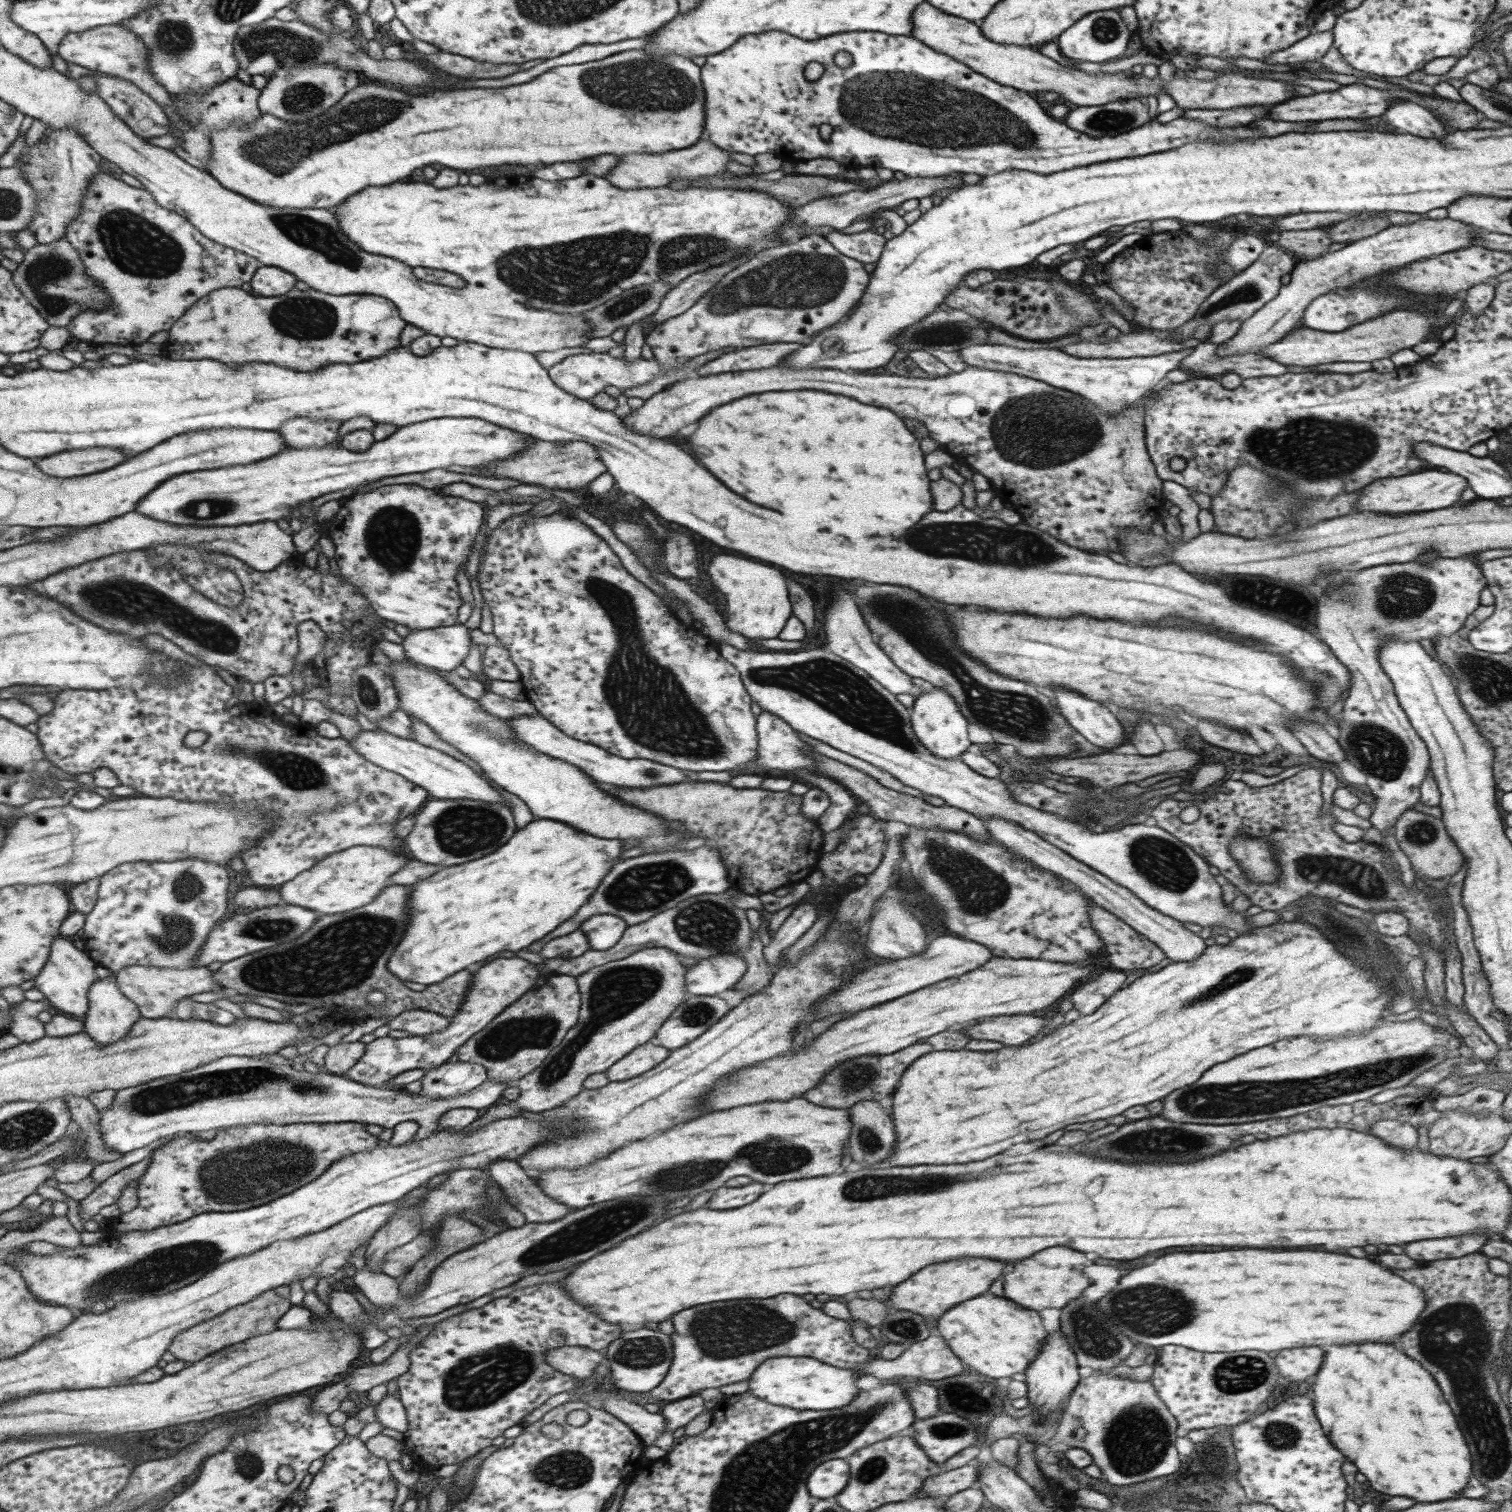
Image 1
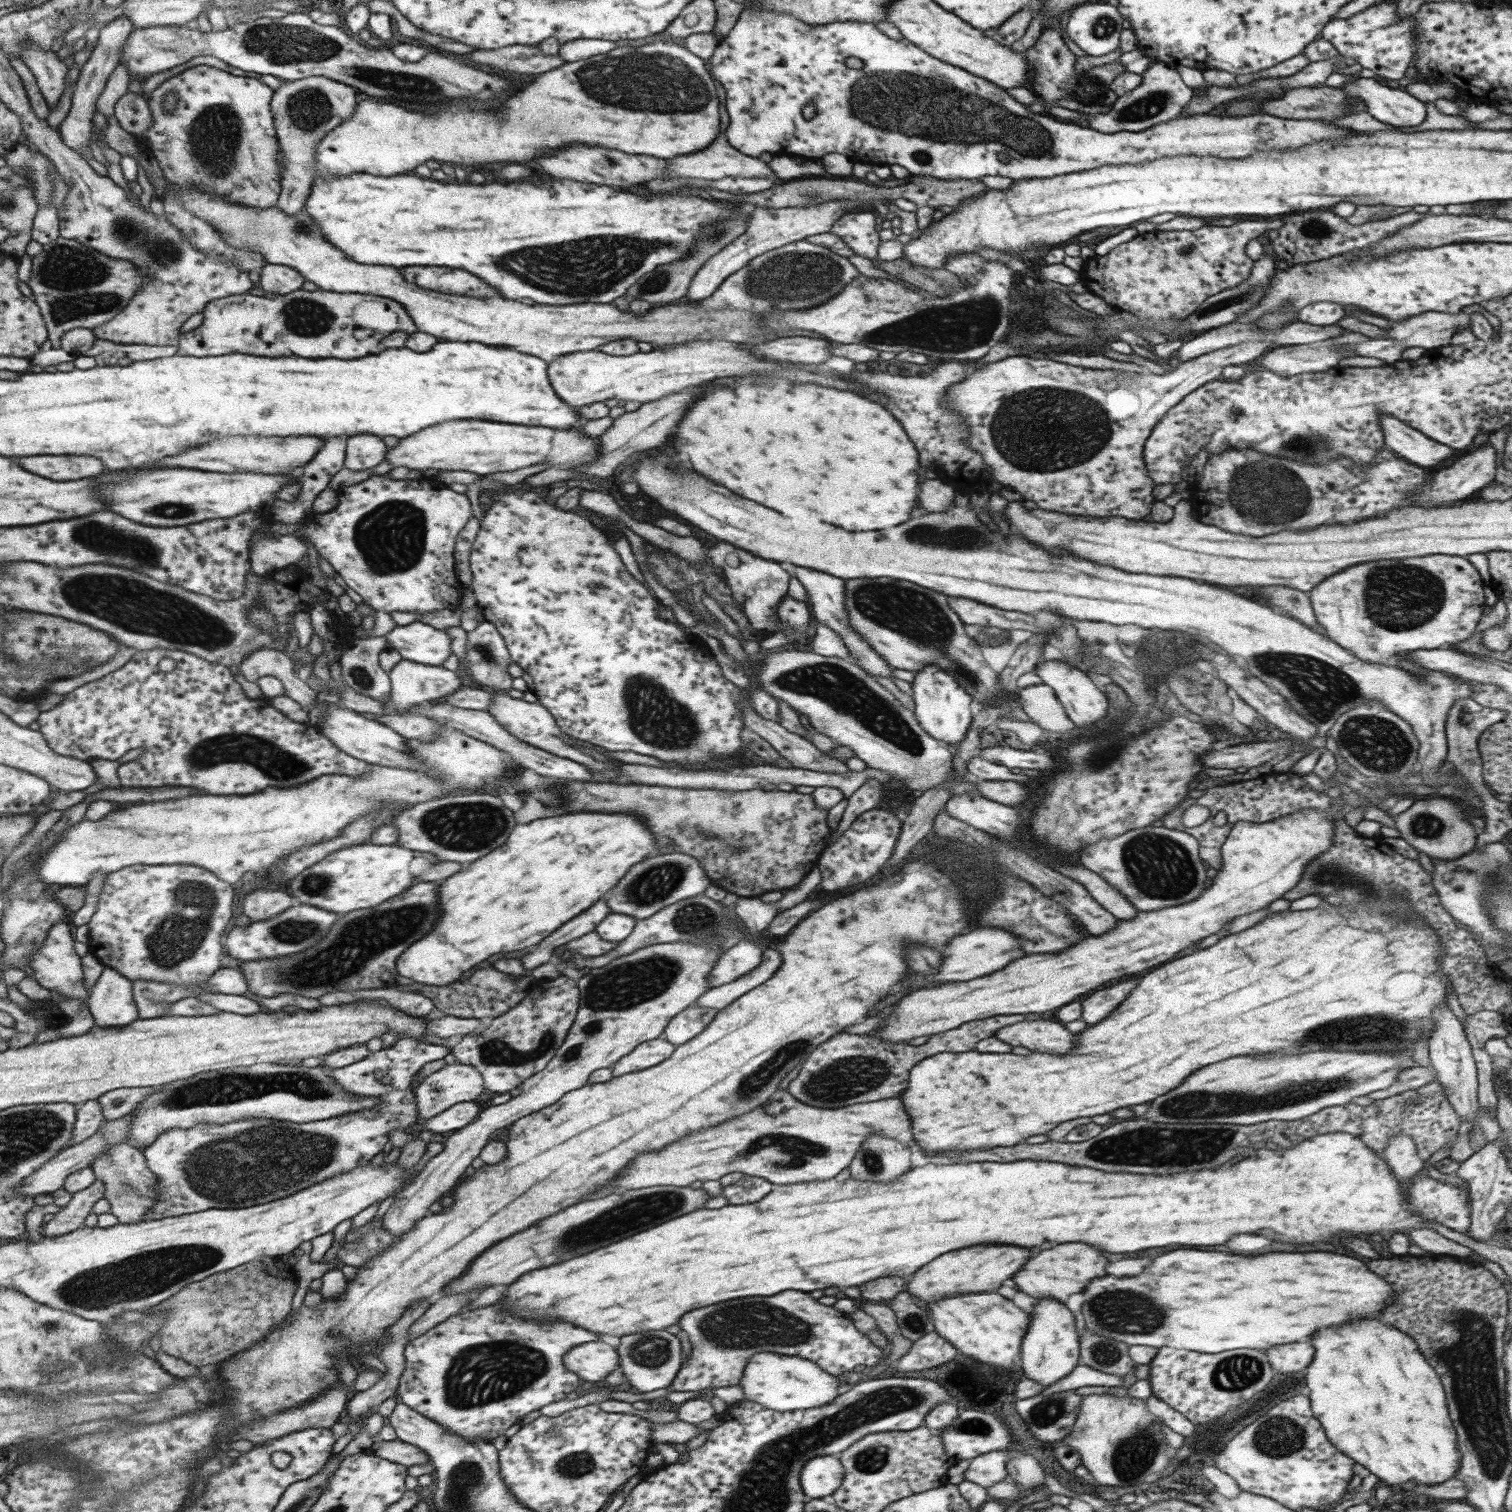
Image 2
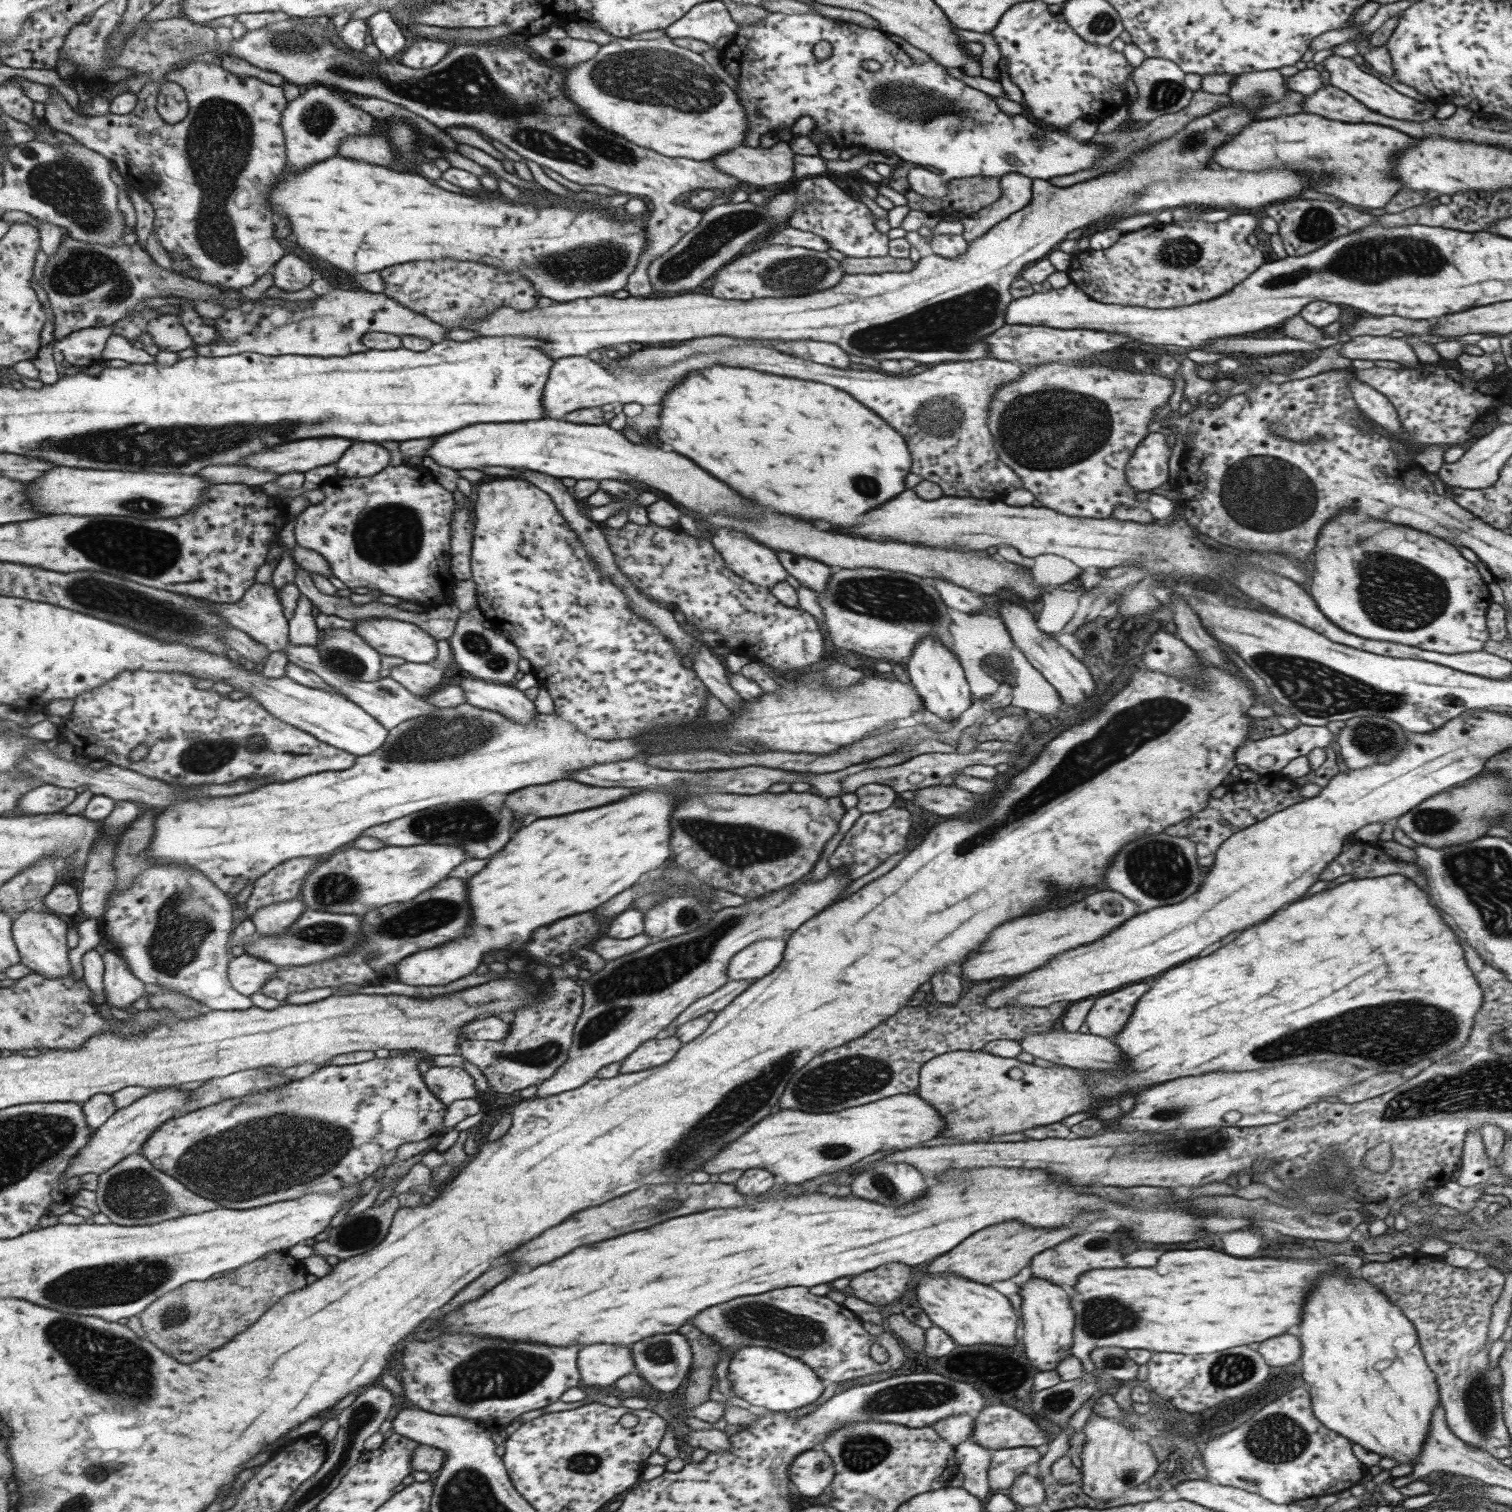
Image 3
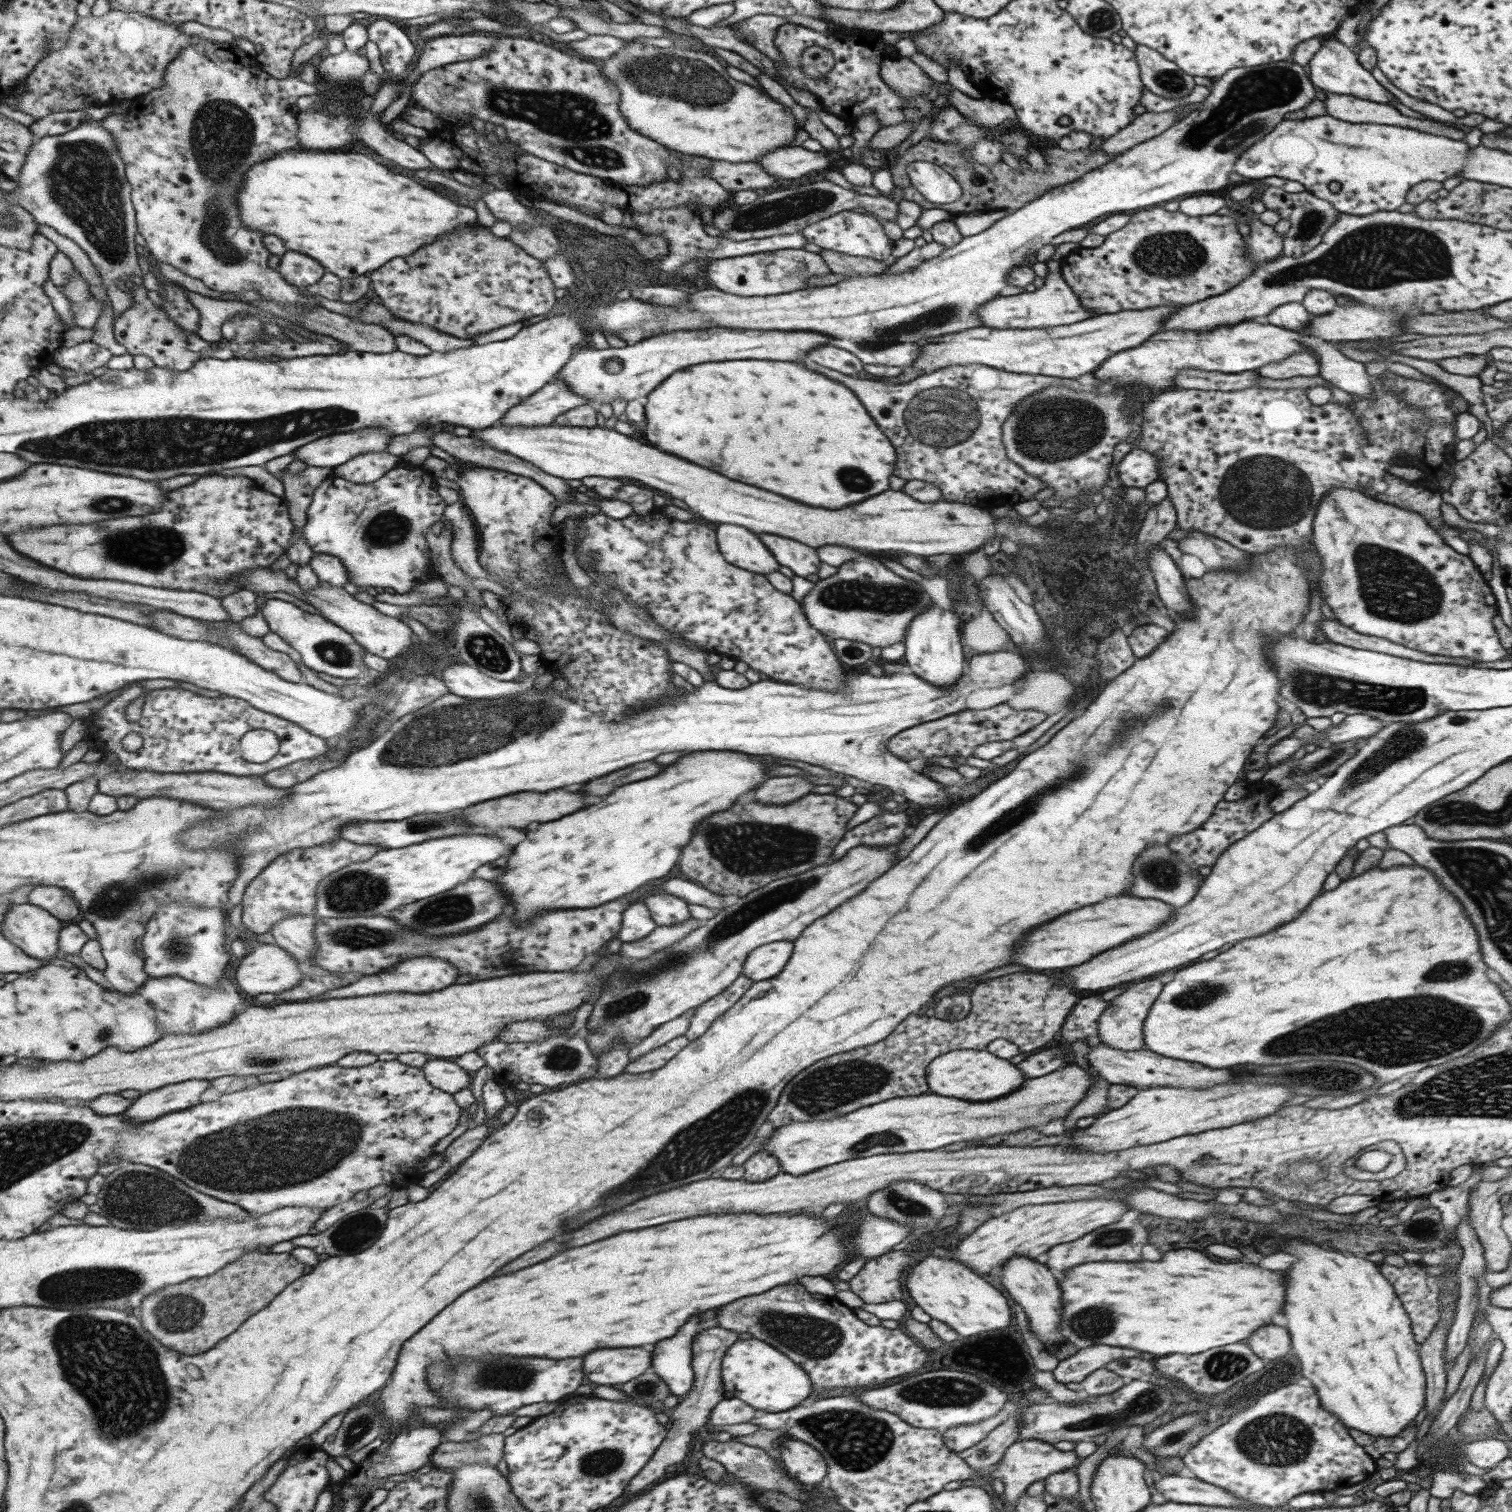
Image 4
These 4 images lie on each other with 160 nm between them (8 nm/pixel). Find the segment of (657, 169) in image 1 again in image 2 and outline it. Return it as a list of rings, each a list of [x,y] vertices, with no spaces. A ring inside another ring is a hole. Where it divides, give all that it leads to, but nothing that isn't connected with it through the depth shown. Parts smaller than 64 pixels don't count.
[[[710,73],[709,75],[710,75],[710,76],[712,77],[712,79],[713,79],[713,84],[714,84],[714,86],[715,86],[715,92],[716,92],[717,100],[719,101],[719,108],[717,108],[717,110],[718,110],[718,112],[719,112],[719,121],[720,121],[720,123],[719,123],[719,136],[717,136],[717,138],[715,138],[715,140],[713,140],[713,142],[711,142],[711,144],[709,144],[709,146],[707,146],[707,148],[705,148],[705,150],[701,150],[701,152],[697,152],[697,154],[683,154],[683,155],[681,155],[681,156],[674,156],[673,158],[669,158],[669,159],[668,159],[668,170],[664,170],[664,172],[661,173],[661,179],[660,179],[660,180],[669,180],[669,179],[673,179],[673,178],[695,178],[695,179],[703,179],[703,180],[719,180],[719,179],[722,179],[722,178],[727,178],[727,177],[739,177],[739,178],[766,178],[766,179],[773,179],[773,180],[775,180],[775,181],[778,181],[777,178],[776,178],[776,176],[775,176],[775,174],[773,174],[773,172],[771,171],[771,169],[769,169],[769,166],[767,165],[766,162],[763,162],[762,160],[759,160],[759,157],[757,157],[757,158],[751,158],[751,156],[749,156],[749,155],[741,154],[741,152],[737,152],[737,150],[735,150],[735,148],[733,148],[732,146],[729,146],[729,144],[727,144],[727,140],[726,140],[726,137],[725,137],[725,135],[724,135],[724,132],[725,132],[725,128],[727,127],[727,124],[728,124],[728,122],[729,122],[729,118],[728,118],[728,116],[727,116],[726,108],[725,108],[725,106],[724,106],[724,104],[725,104],[725,92],[724,92],[724,90],[723,90],[723,87],[719,84],[719,82],[717,82],[717,80],[715,80],[715,79],[713,78],[713,75],[712,75],[711,73]]]

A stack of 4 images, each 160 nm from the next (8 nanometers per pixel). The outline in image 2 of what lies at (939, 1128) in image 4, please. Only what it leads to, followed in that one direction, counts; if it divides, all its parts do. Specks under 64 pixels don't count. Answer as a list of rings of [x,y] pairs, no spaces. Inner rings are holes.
[[[777,1090],[773,1098],[769,1098],[769,1104],[757,1110],[721,1122],[721,1126],[699,1130],[681,1142],[665,1146],[665,1150],[657,1154],[639,1154],[621,1178],[605,1186],[603,1194],[613,1194],[617,1182],[619,1188],[625,1190],[667,1184],[688,1187],[695,1180],[717,1180],[729,1172],[737,1172],[735,1176],[764,1178],[773,1186],[829,1180],[839,1174],[839,1170],[849,1167],[867,1135],[897,1138],[901,1132],[909,1132],[909,1116],[899,1098],[819,1110]]]

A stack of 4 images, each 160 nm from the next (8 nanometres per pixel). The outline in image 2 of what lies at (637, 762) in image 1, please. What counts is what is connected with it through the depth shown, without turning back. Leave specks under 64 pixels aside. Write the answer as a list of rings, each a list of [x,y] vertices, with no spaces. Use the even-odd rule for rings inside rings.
[[[506,692],[493,693],[490,696],[489,706],[486,708],[488,714],[493,717],[495,722],[504,728],[511,736],[521,740],[533,747],[543,749],[549,754],[561,756],[561,758],[571,758],[583,766],[587,766],[593,774],[601,774],[605,778],[613,778],[617,772],[613,768],[613,762],[605,758],[599,752],[587,750],[585,747],[577,746],[573,739],[569,739],[559,727],[555,725],[549,711],[539,704],[539,702],[529,703],[522,699],[512,698]]]

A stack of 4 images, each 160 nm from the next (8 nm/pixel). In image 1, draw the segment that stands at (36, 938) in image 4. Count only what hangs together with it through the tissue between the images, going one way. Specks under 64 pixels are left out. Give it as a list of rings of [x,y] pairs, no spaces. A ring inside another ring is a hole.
[[[59,935],[53,941],[49,960],[34,980],[35,987],[50,1002],[53,1012],[83,1018],[90,1009],[89,991],[98,980],[95,974],[96,966],[98,963],[86,953],[86,950],[79,950],[73,942]]]

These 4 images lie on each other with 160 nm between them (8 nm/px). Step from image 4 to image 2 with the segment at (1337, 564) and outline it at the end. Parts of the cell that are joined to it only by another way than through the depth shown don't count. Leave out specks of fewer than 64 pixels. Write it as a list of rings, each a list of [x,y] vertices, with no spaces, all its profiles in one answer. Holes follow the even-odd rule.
[[[1426,554],[1348,566],[1318,582],[1307,595],[1315,620],[1323,627],[1323,635],[1349,650],[1361,662],[1389,666],[1397,653],[1446,649],[1472,636],[1486,602],[1483,585],[1480,574],[1465,557]]]

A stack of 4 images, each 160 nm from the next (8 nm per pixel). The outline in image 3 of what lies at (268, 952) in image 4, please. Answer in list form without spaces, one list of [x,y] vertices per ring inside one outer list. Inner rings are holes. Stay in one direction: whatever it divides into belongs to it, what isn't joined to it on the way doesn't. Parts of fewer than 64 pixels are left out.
[[[243,953],[233,959],[229,965],[229,978],[232,986],[245,996],[262,992],[270,978],[278,974],[281,967],[267,959],[249,953]]]

